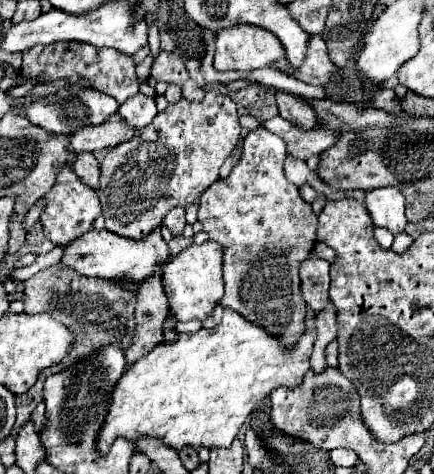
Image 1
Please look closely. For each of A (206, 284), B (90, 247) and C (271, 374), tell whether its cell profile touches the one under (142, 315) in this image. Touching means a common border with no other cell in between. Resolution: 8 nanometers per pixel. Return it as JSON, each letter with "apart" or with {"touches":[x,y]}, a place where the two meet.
{"A":{"touches":[163,290]},"B":{"touches":[152,273]},"C":{"touches":[144,355]}}

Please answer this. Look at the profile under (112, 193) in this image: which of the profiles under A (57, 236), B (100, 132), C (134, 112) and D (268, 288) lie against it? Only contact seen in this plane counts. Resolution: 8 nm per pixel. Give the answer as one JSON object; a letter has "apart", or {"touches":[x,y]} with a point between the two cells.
{"A":{"touches":[99,201]},"B":{"touches":[124,141]},"C":{"touches":[149,122]},"D":{"touches":[208,187]}}

